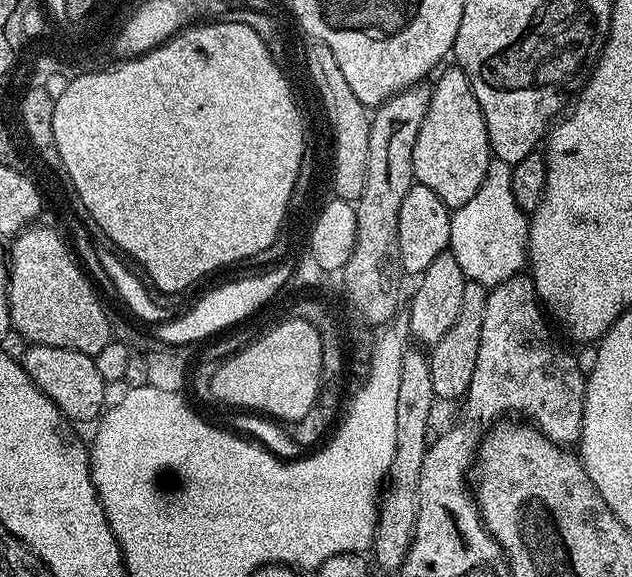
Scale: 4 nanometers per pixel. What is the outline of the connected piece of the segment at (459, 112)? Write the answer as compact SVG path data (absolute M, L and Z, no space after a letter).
M458 66L451 67L445 67L435 77L436 84L431 85L428 113L422 118L412 151L412 174L415 183L434 190L445 206L455 210L478 193L493 155L478 98L474 98L464 71Z

